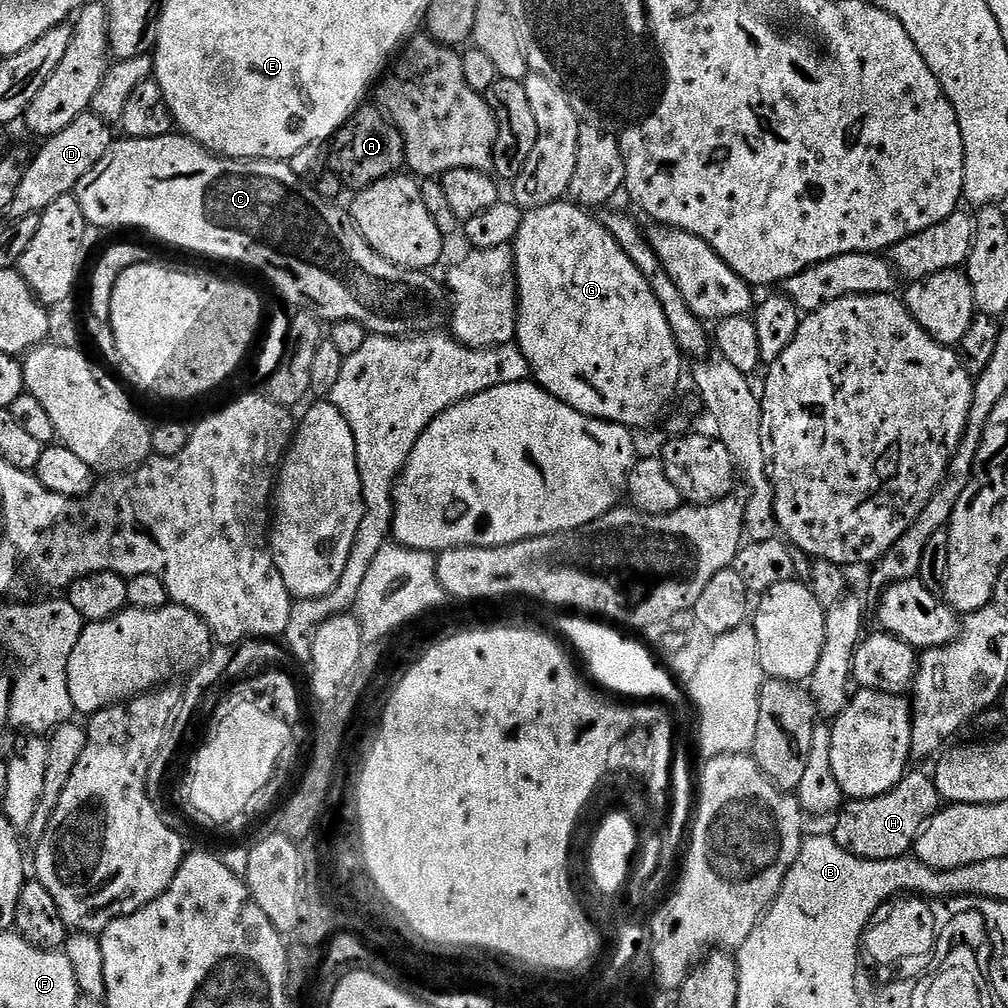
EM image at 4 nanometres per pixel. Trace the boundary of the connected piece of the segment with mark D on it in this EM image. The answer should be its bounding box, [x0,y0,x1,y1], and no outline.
[6,111,114,220]

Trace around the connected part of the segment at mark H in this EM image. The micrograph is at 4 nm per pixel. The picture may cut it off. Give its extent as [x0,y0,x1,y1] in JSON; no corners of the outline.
[834,771,942,860]

